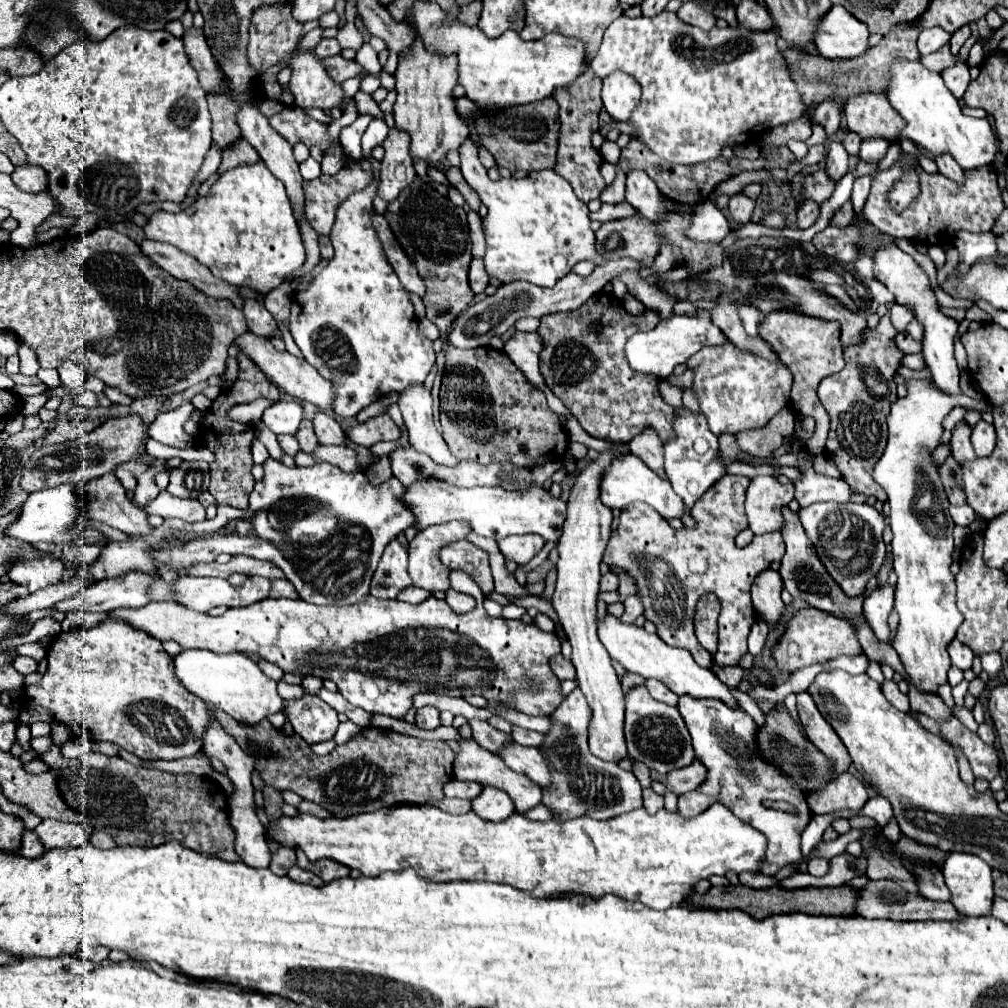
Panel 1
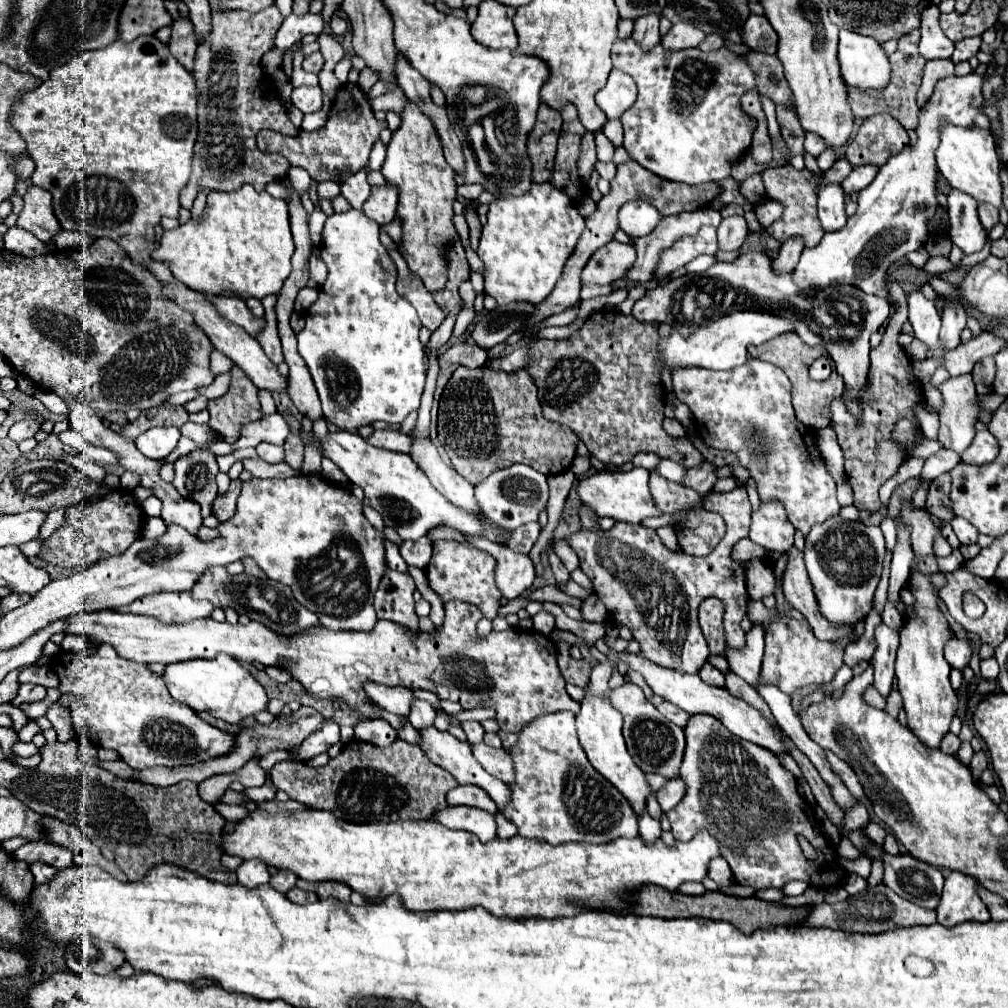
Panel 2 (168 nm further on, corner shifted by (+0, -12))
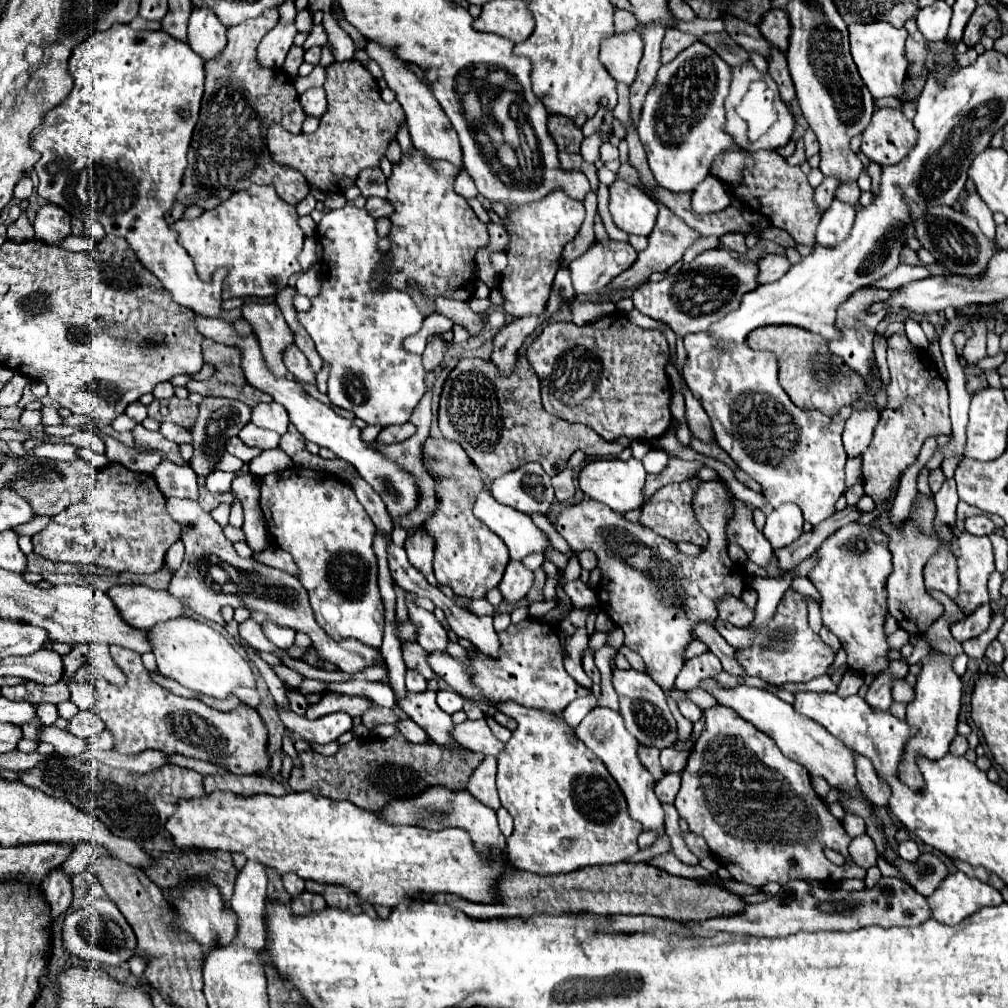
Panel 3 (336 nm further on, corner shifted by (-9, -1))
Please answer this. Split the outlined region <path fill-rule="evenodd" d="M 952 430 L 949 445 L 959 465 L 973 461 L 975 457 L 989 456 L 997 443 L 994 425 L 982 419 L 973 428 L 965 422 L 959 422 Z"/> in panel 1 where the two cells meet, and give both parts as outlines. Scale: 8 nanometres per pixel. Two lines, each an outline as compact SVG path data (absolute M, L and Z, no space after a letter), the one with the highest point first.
M979 420L972 428L970 439L976 457L989 456L997 443L994 425L988 424L985 420Z
M959 422L952 430L953 435L949 445L953 458L957 460L959 465L964 464L964 462L973 461L976 455L970 439L972 427L965 422Z

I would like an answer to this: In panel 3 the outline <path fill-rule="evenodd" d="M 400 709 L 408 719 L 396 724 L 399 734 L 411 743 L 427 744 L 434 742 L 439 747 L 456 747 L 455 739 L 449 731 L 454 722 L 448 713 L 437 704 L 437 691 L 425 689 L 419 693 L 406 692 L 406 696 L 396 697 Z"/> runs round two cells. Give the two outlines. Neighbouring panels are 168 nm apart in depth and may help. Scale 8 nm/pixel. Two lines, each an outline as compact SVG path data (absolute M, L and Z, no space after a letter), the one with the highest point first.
M425 689L419 693L406 692L406 696L396 697L400 709L415 721L439 747L456 747L455 739L449 731L454 722L448 713L437 704L437 691Z
M412 719L400 720L396 726L398 726L399 734L402 734L411 743L427 744L433 742L433 739L427 735L426 731Z

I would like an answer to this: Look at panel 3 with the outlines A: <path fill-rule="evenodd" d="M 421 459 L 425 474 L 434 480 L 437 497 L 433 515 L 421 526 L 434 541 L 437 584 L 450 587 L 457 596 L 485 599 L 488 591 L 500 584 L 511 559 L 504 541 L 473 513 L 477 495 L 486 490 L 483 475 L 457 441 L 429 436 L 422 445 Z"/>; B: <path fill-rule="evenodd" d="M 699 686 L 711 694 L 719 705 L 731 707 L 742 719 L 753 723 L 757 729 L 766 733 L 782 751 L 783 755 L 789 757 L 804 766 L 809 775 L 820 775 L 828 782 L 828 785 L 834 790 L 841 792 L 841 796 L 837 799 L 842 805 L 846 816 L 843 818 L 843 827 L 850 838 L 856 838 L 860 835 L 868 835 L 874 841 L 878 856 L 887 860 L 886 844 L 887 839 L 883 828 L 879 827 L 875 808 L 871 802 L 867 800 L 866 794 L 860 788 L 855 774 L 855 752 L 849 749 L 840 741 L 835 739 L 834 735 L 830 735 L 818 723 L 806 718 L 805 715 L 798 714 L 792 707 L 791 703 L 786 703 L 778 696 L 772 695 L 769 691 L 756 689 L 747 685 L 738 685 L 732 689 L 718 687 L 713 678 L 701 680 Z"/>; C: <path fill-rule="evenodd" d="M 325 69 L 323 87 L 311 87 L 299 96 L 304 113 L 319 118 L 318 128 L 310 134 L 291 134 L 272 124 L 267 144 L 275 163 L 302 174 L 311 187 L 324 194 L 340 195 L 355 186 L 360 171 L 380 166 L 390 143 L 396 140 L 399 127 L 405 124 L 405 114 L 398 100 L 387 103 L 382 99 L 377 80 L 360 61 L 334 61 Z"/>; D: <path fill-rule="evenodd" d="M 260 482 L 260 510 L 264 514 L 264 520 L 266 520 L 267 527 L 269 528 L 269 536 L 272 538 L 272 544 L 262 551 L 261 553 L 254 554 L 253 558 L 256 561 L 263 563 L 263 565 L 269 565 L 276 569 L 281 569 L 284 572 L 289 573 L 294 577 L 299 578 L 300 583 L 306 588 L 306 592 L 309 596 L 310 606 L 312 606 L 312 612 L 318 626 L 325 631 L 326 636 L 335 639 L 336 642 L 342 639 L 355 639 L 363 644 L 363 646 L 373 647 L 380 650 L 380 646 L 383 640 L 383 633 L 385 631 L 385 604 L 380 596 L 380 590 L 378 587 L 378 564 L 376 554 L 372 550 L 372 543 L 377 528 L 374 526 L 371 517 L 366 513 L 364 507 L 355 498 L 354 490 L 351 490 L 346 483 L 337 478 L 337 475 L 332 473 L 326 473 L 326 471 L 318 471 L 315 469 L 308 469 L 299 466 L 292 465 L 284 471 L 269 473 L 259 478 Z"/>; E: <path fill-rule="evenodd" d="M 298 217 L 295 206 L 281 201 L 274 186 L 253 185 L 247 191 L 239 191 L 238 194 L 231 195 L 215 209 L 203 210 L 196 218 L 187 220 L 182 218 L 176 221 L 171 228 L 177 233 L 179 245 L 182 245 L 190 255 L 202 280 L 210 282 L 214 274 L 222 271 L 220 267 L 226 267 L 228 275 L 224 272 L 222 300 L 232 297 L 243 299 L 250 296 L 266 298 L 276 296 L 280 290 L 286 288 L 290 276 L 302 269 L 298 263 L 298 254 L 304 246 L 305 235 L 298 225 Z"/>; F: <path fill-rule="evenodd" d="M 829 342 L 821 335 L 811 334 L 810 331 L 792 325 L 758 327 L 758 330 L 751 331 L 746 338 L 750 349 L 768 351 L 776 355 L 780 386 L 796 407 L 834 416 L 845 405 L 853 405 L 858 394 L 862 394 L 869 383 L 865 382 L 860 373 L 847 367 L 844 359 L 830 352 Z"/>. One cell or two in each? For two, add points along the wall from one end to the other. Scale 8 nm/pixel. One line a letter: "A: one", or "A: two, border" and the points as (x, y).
A: one
B: two, border (846, 814), (857, 814), (865, 825), (865, 833)
C: two, border (323, 87), (326, 107), (324, 112), (318, 117)
D: two, border (273, 544), (283, 548), (291, 556), (298, 568), (299, 577)
E: one
F: one

